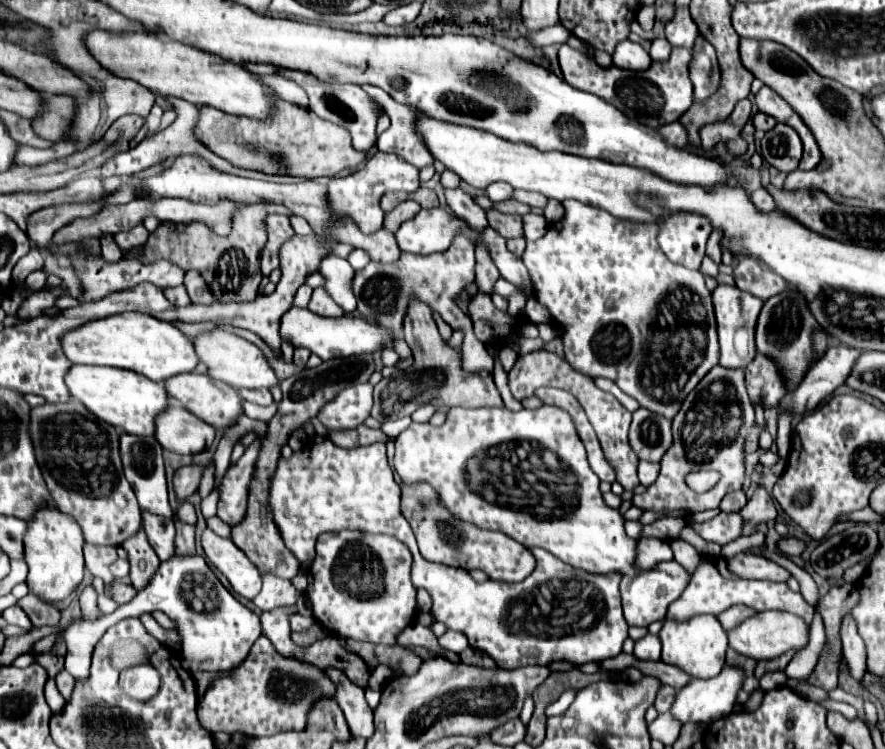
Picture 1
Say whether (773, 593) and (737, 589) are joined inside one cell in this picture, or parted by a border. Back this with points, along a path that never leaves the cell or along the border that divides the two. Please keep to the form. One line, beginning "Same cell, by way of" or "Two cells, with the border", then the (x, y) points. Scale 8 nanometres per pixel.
Same cell, by way of (759, 587), (750, 589)

